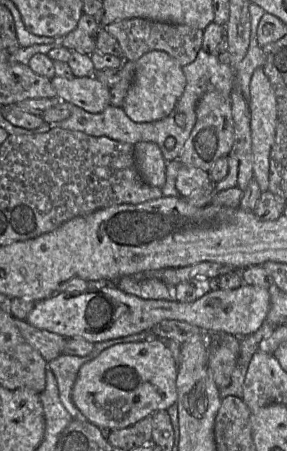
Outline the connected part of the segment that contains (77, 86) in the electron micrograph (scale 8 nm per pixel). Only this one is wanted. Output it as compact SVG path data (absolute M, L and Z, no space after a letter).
M55 76L51 84L62 102L68 102L89 113L100 113L110 105L110 88L94 77L64 78Z

